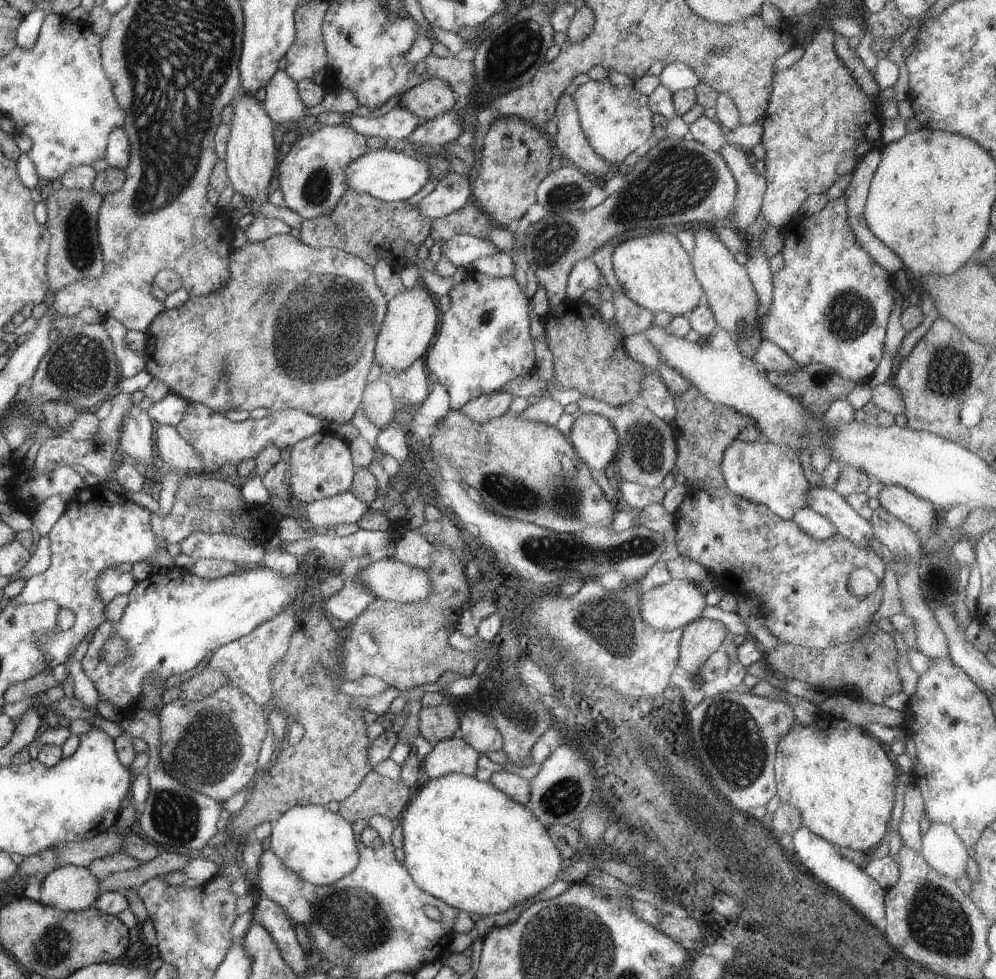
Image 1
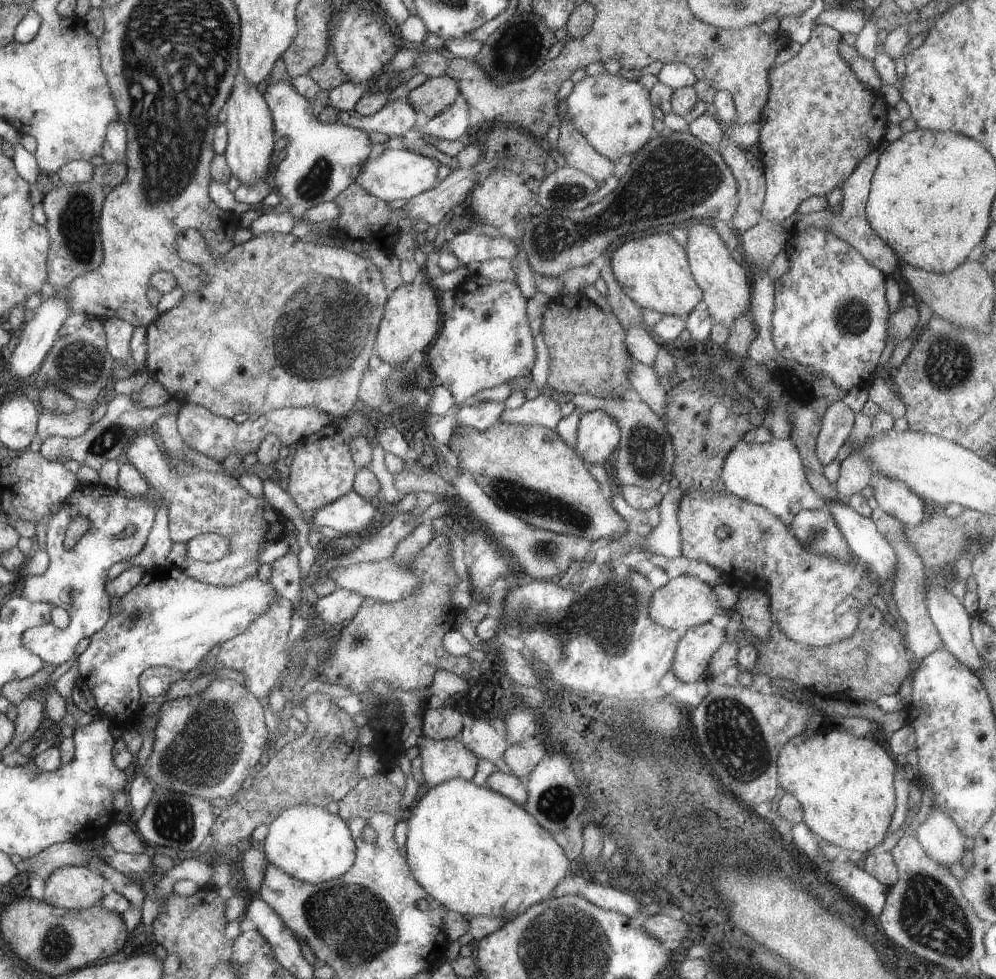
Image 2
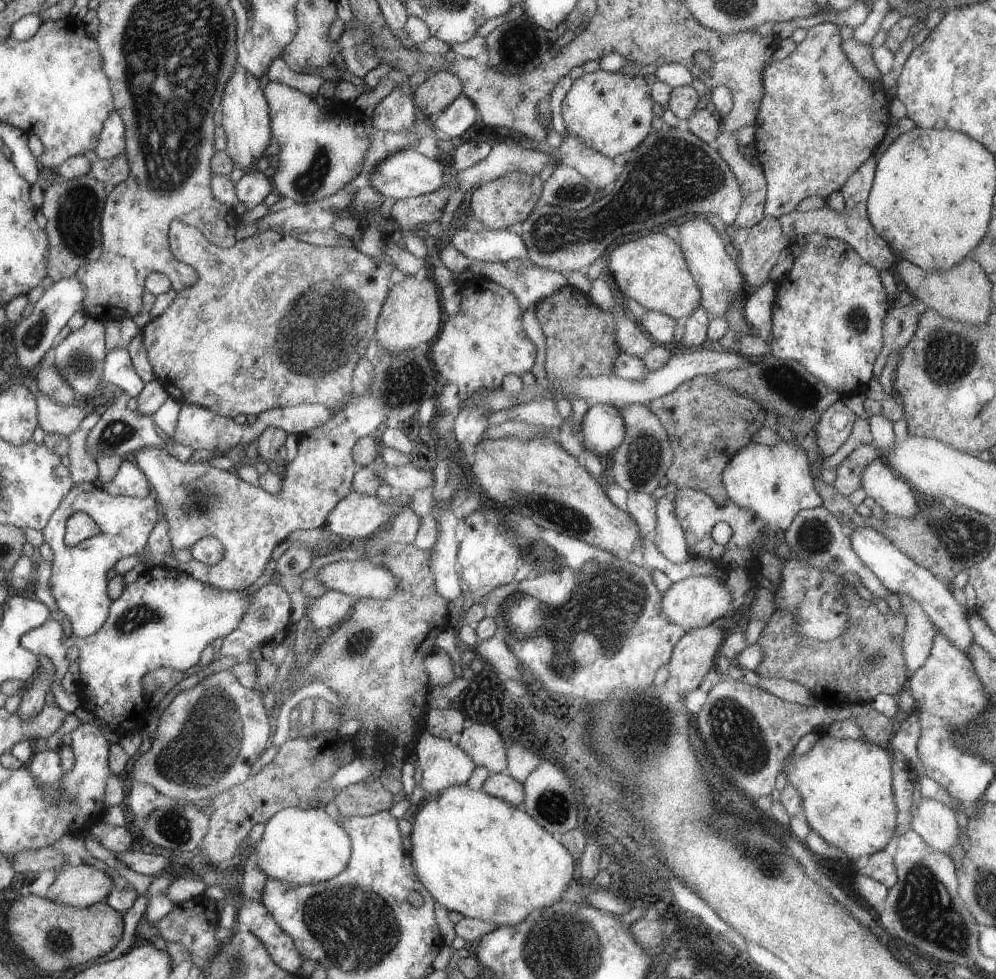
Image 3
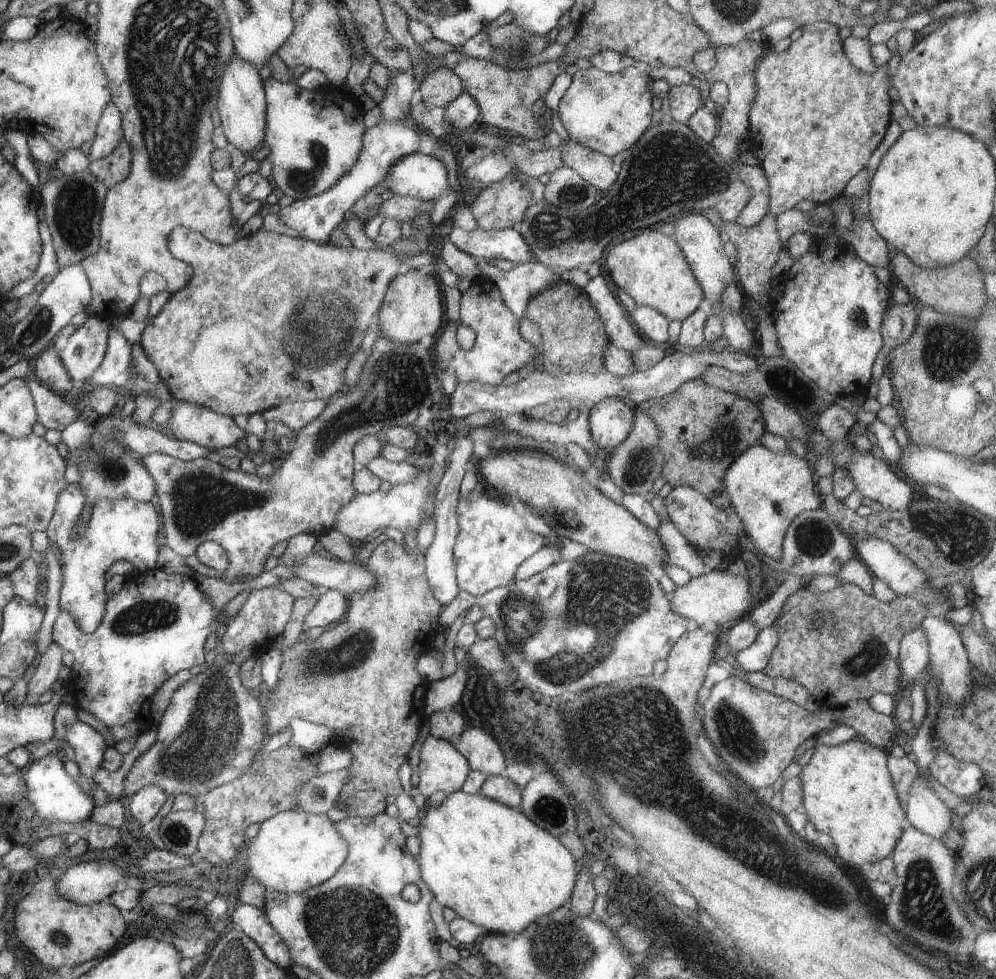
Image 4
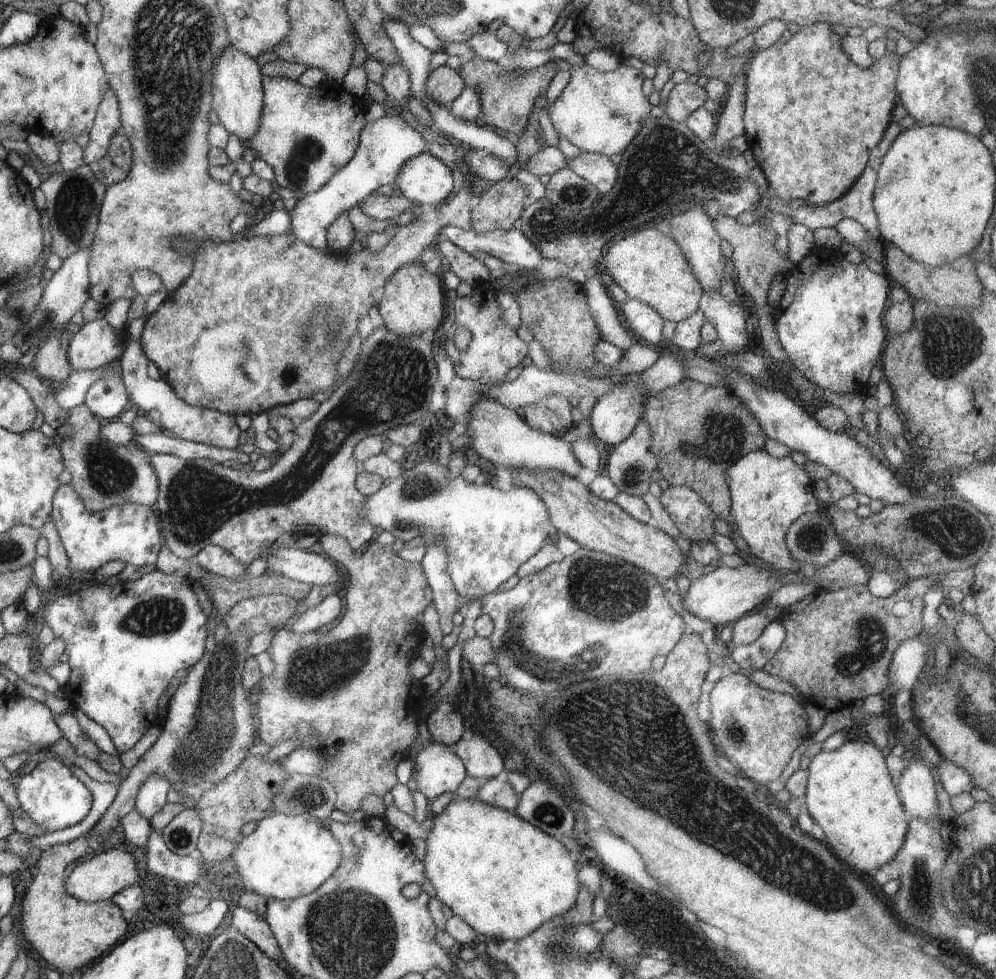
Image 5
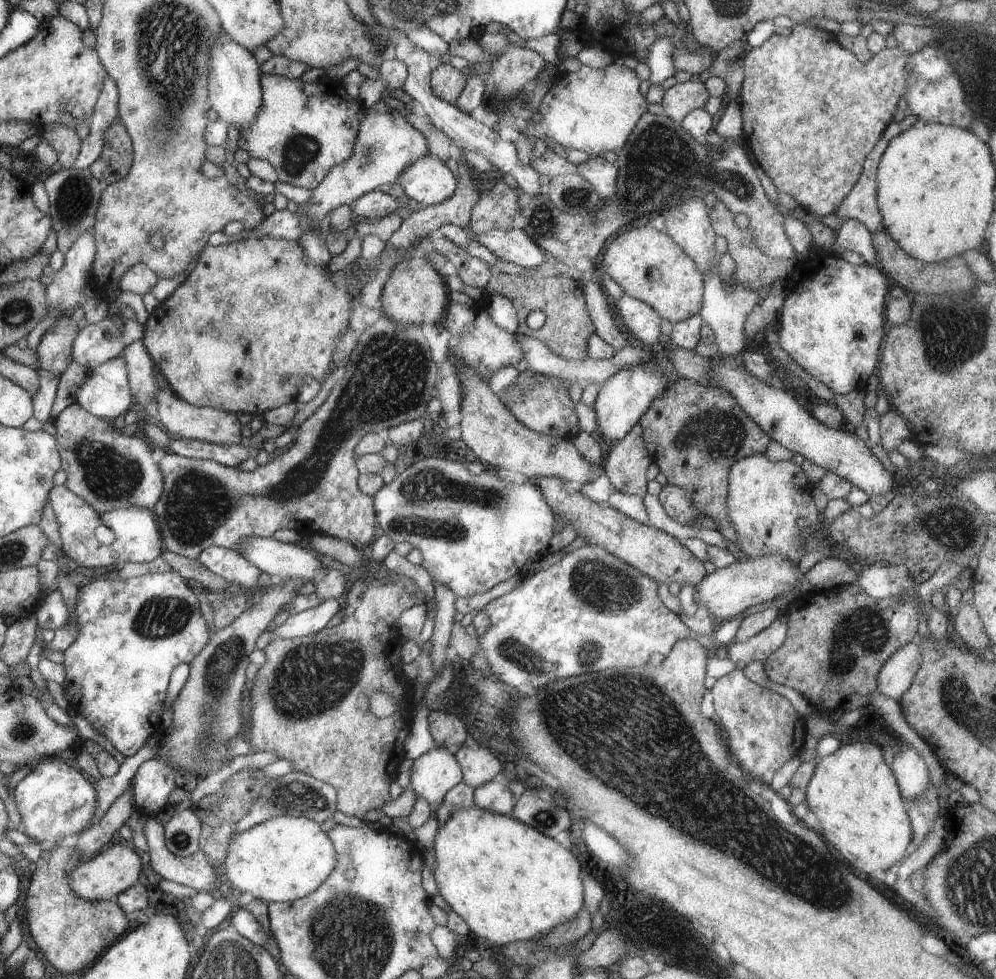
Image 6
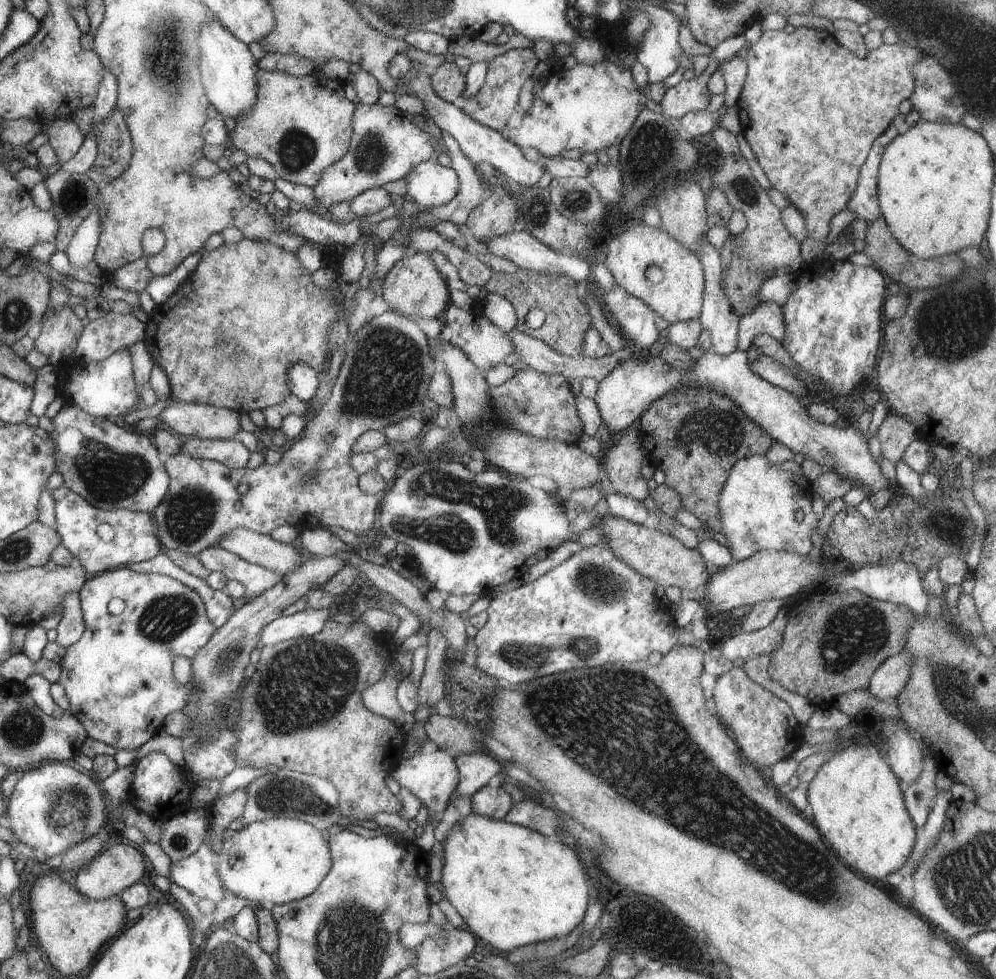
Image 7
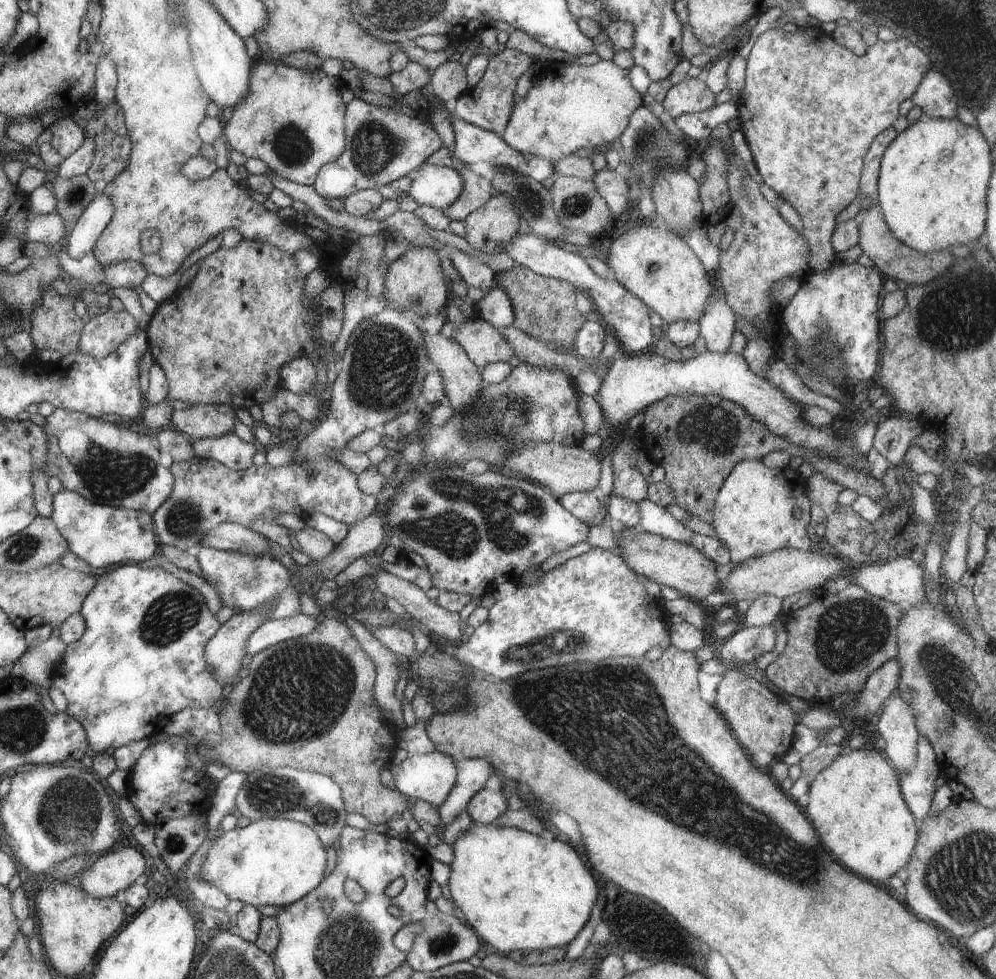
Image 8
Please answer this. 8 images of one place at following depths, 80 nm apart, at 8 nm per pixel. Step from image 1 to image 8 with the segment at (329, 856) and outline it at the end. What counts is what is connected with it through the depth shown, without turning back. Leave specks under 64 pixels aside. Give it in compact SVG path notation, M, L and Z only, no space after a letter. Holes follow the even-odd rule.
M269 818L242 822L231 831L219 831L218 837L207 850L202 863L201 877L214 883L230 899L241 900L245 905L290 906L304 898L324 880L326 874L326 850L320 837L307 824L290 819Z

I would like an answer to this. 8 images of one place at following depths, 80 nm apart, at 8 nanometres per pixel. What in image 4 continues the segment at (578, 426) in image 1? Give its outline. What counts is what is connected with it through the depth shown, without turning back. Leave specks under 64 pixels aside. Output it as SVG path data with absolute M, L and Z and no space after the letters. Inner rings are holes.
M616 397L590 404L587 420L594 444L613 449L622 444L632 428L636 411L636 407Z

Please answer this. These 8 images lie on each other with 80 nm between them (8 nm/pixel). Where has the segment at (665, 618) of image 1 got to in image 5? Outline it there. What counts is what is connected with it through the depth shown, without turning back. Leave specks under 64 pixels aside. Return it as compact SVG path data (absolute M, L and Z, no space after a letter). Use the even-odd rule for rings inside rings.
M749 563L738 568L720 566L693 580L682 598L682 603L690 614L694 614L710 624L724 626L733 624L742 618L742 615L754 612L769 602L772 594L780 586L781 583L775 573L768 572L767 568L760 568L758 565Z

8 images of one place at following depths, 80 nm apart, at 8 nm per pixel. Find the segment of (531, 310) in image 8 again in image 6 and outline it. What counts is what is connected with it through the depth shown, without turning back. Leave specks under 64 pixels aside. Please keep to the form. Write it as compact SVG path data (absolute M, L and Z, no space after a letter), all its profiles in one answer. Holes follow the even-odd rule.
M500 273L491 276L485 289L491 295L508 297L516 308L519 320L518 332L526 337L534 337L543 342L554 354L571 361L584 361L589 356L588 339L595 333L580 282L564 275L555 277L507 275ZM539 308L546 315L545 323L540 329L526 325L526 317L532 310Z

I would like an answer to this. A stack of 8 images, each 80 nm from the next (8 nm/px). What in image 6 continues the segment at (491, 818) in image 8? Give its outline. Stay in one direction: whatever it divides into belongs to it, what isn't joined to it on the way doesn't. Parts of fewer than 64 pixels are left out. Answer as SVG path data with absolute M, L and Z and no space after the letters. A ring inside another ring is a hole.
M492 780L482 783L473 792L476 807L509 817L512 814L516 798L506 784Z

